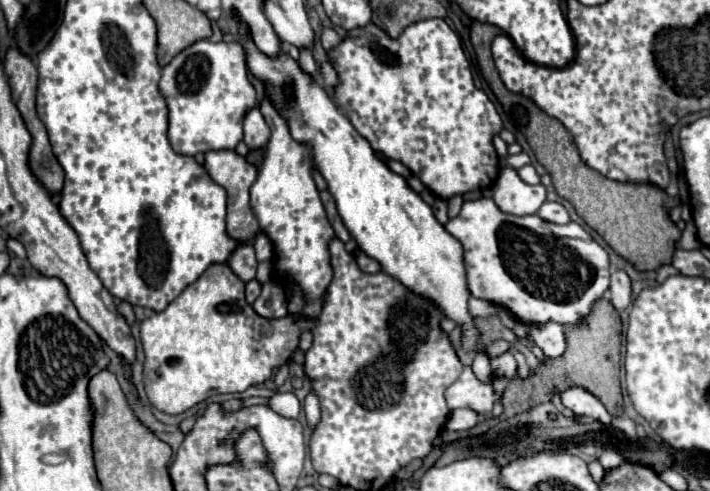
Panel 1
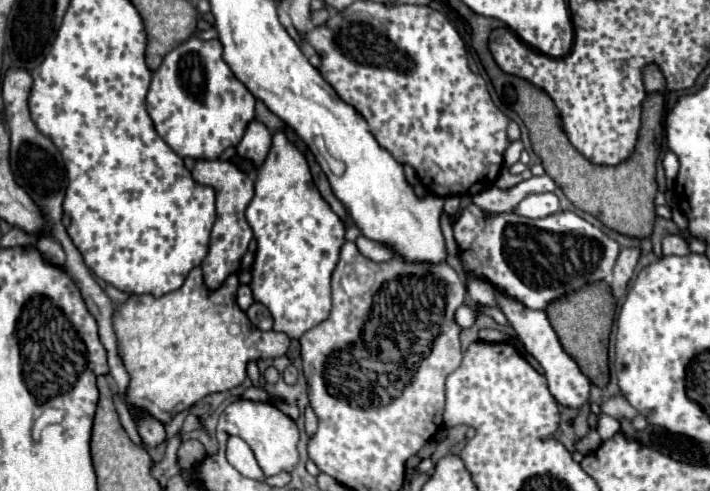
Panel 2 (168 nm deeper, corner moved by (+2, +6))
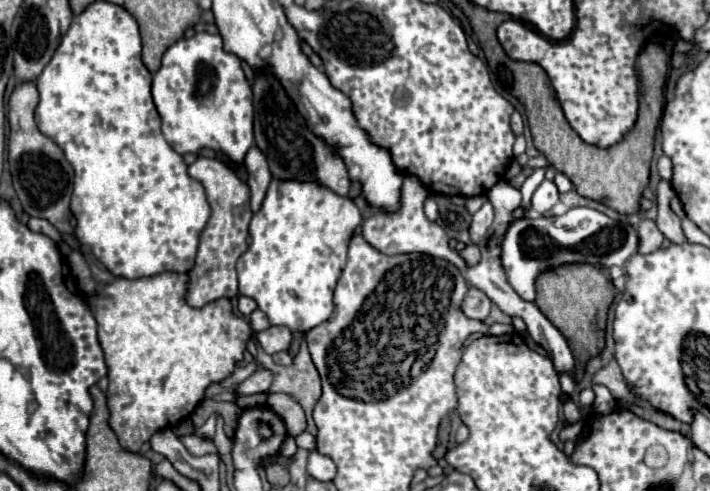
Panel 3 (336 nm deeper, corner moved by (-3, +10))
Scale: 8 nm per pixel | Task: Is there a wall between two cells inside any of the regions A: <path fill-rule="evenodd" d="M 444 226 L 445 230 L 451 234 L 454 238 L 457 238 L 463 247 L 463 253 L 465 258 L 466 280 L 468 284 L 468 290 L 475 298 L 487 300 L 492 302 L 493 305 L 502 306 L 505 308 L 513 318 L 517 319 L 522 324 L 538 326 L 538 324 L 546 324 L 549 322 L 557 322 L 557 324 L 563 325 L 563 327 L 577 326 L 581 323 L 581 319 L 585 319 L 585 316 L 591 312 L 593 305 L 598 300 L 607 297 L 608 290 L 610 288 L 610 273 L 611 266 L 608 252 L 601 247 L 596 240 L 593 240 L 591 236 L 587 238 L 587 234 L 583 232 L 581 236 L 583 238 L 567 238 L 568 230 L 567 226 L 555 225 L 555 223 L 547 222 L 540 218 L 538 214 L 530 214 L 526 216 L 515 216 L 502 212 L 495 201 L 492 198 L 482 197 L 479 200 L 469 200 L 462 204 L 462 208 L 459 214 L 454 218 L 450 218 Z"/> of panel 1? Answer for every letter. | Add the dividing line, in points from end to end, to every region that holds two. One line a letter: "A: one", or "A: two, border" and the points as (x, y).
A: one

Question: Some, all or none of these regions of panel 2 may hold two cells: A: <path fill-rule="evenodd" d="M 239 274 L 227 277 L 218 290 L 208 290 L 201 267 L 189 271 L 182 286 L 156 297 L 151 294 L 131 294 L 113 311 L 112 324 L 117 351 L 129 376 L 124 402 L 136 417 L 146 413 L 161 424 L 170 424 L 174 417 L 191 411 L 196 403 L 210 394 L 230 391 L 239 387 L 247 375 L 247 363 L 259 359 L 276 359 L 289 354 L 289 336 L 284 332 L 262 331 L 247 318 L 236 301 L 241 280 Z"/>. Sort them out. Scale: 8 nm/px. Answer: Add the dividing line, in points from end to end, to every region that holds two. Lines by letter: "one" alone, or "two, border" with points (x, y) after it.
A: one

